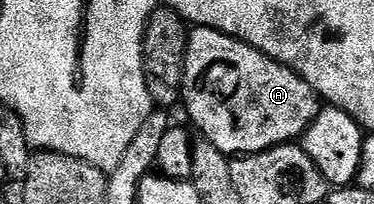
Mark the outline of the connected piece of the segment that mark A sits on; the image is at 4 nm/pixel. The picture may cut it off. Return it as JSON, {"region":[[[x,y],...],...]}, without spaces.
{"region":[[[204,25],[192,28],[187,34],[187,54],[185,55],[185,67],[183,68],[183,91],[181,94],[182,104],[187,104],[187,113],[191,116],[191,121],[200,129],[202,140],[213,143],[217,151],[228,155],[246,155],[248,153],[260,153],[266,149],[272,149],[275,145],[285,145],[295,143],[303,136],[303,132],[311,126],[312,119],[319,114],[321,108],[320,98],[292,69],[286,69],[281,63],[277,63],[271,57],[267,57],[261,51],[257,51],[253,46],[247,45],[244,41],[238,41],[235,37],[230,37],[228,33],[222,33],[216,29],[210,29]]]}

